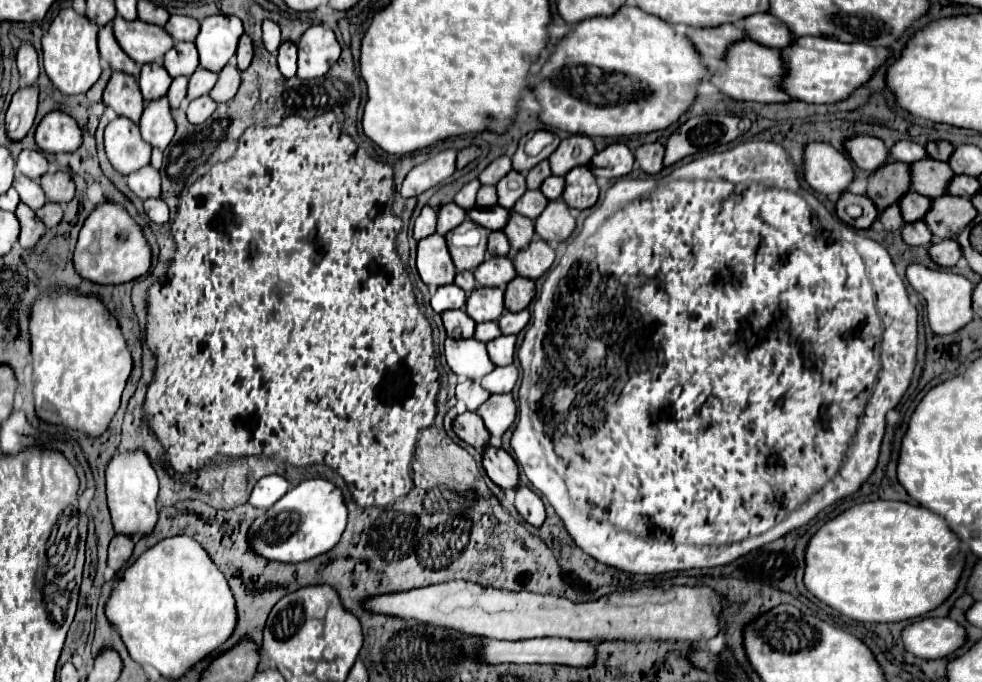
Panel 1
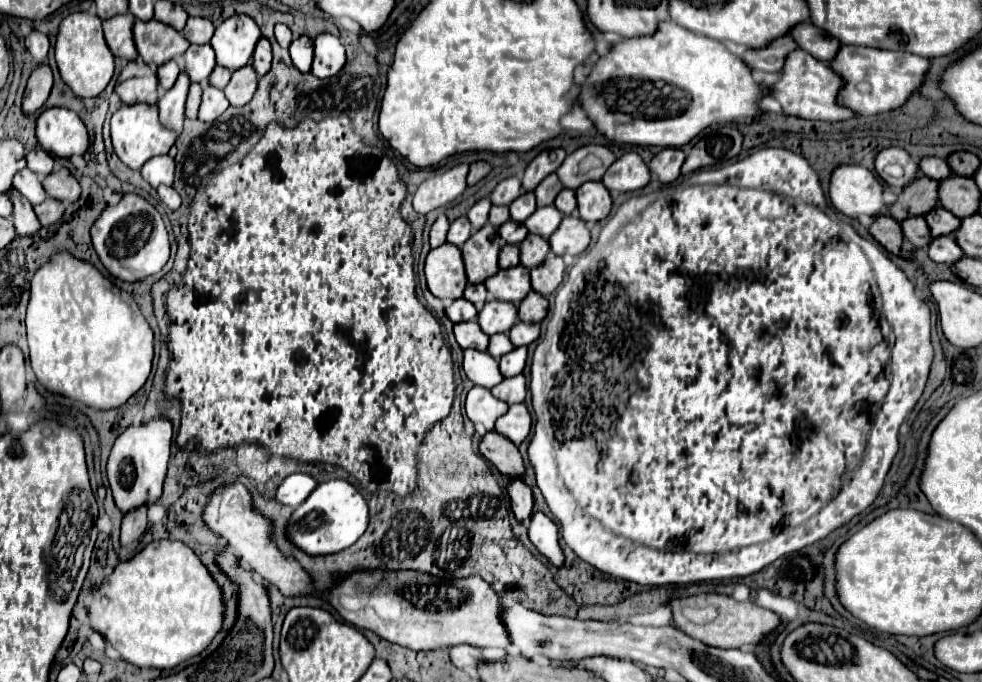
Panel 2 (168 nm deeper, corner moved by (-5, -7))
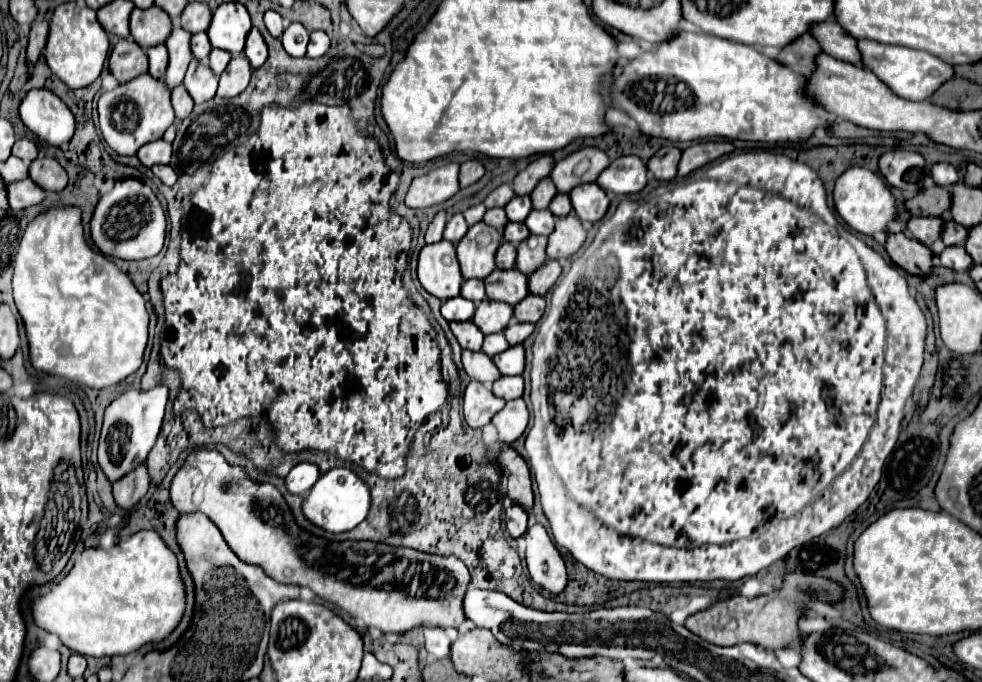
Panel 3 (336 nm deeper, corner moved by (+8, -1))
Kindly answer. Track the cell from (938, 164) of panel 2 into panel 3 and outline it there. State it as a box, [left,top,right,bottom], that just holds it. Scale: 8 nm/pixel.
[930,162,958,186]

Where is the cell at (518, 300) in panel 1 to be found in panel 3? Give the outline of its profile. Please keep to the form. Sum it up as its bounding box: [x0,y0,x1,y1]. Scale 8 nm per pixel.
[514,294,546,322]

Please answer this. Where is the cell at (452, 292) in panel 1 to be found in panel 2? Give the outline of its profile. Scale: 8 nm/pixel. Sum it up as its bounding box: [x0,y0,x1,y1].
[445,298,477,324]

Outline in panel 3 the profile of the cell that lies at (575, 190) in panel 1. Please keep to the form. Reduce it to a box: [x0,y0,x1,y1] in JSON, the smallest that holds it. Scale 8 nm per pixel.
[570,182,610,222]

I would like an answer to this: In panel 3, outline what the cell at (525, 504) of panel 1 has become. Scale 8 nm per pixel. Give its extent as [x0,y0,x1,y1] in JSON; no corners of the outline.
[524,524,566,594]

